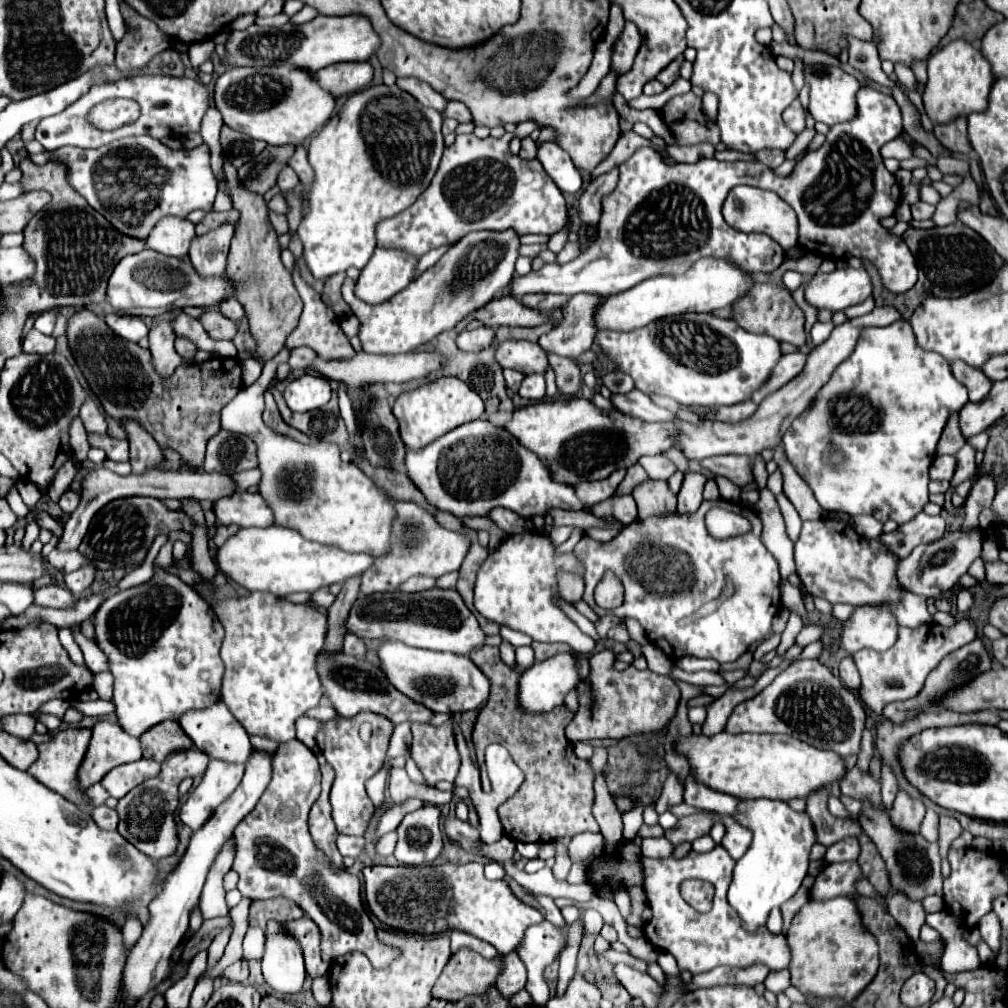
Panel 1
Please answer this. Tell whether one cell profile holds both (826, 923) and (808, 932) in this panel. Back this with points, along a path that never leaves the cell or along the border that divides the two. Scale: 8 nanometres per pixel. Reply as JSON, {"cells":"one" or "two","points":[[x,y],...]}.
{"cells":"one","points":[[817,926]]}

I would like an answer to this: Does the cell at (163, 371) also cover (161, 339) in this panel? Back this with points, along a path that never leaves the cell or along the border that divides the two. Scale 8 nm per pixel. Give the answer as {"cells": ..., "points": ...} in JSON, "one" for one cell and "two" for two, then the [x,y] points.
{"cells":"one","points":[[162,355]]}

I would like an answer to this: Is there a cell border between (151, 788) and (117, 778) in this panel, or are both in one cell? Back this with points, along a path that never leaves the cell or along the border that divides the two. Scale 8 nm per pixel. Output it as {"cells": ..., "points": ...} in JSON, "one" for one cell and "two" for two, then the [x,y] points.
{"cells":"two","points":[[119,800],[126,793],[134,789],[136,785],[141,785],[142,781],[155,777],[160,772],[161,764]]}

